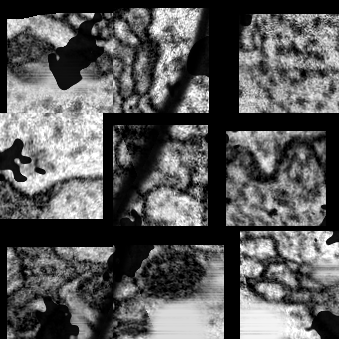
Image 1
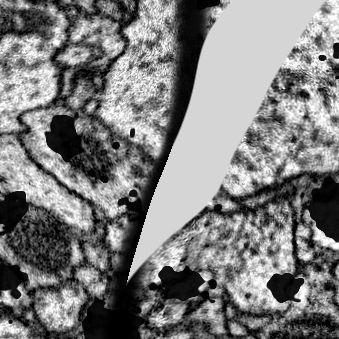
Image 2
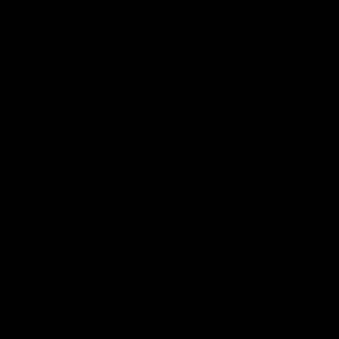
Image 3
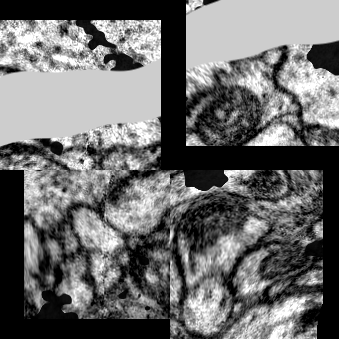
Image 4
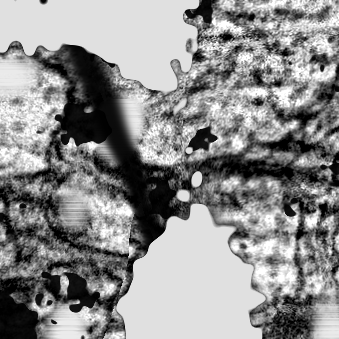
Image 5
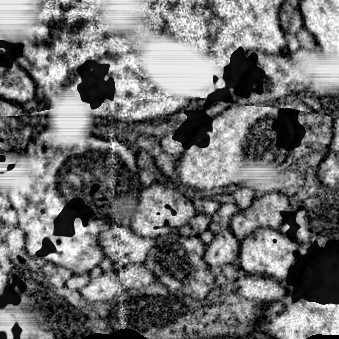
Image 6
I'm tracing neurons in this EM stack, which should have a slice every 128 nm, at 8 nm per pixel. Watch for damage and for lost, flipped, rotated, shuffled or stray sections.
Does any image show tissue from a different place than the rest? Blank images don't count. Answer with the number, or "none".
none

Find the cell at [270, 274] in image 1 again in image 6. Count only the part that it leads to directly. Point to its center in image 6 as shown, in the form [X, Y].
[101, 290]

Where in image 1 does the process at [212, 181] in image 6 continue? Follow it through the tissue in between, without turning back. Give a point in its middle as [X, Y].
[78, 212]

